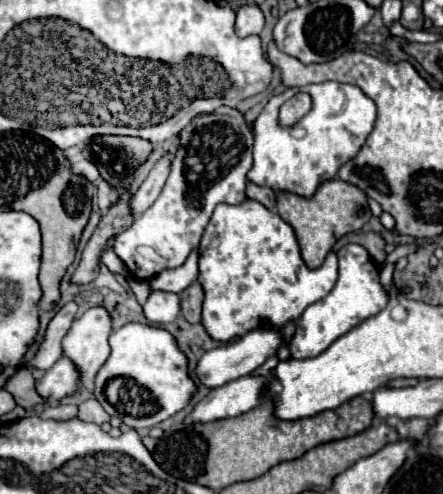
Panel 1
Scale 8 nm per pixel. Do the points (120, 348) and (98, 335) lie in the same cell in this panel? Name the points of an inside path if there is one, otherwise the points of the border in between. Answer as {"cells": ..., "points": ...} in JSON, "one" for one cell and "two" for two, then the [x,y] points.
{"cells":"two","points":[[92,393],[94,391],[95,376],[97,376],[97,372],[99,372],[111,355],[109,336],[114,330]]}

